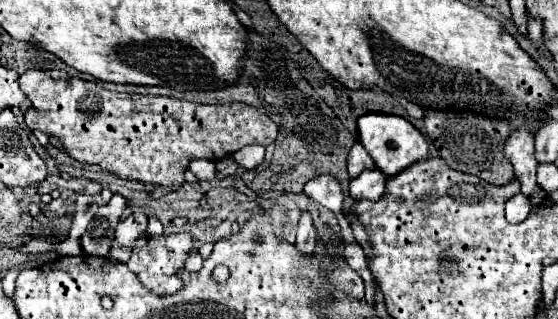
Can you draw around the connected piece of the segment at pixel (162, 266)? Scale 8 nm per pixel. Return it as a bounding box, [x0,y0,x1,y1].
[126,232,194,296]

